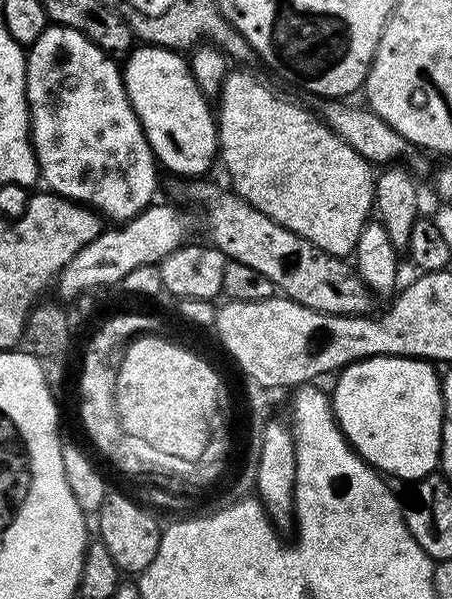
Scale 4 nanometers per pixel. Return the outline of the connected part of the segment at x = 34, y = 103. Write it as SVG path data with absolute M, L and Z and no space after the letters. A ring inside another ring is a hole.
M57 24L46 29L41 39L26 50L26 55L31 146L35 148L42 184L47 184L44 186L58 197L67 197L98 211L108 222L122 223L138 217L156 200L160 170L147 136L140 131L133 107L127 103L123 75L116 58L94 45L81 31ZM134 137L135 157L127 157L127 144Z

